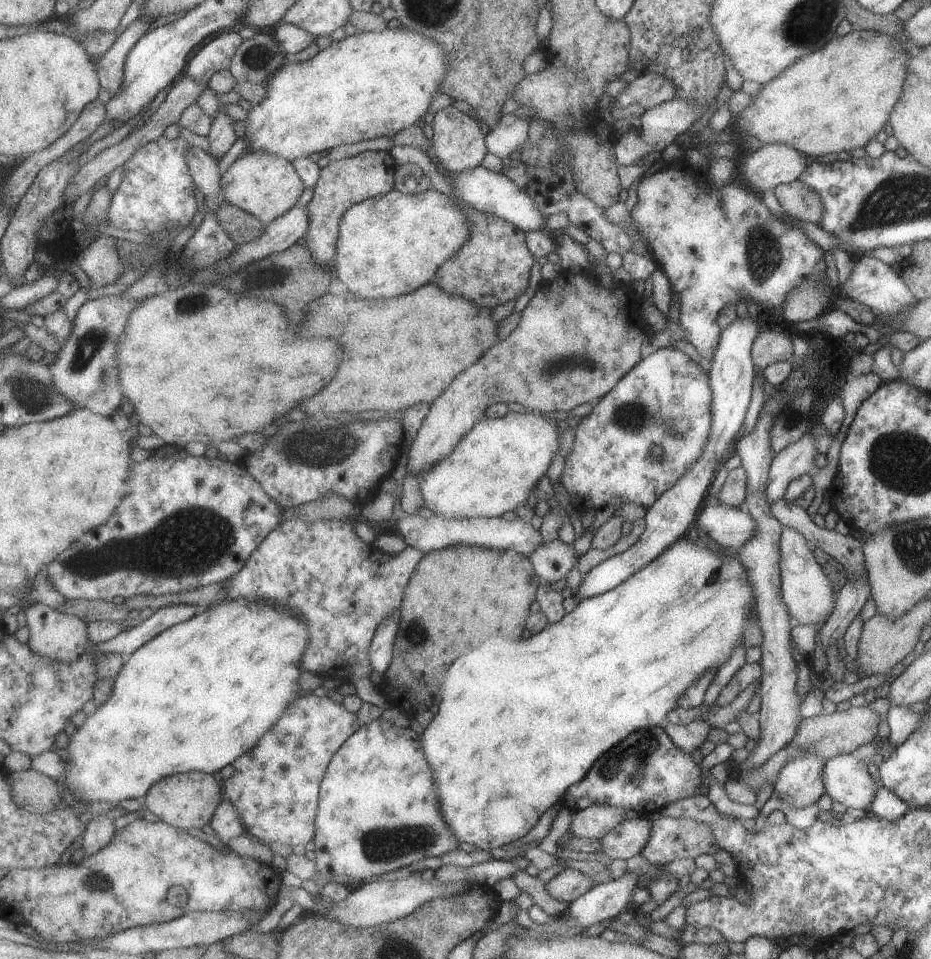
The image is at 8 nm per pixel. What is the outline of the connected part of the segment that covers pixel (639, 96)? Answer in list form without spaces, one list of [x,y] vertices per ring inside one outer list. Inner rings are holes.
[[[648,72],[629,82],[628,88],[624,88],[616,96],[616,100],[621,105],[640,104],[642,108],[646,109],[675,98],[676,88],[674,88],[672,80],[668,80],[660,74]]]

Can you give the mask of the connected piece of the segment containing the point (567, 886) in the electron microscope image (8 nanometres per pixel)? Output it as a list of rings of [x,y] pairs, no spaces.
[[[570,866],[564,868],[558,876],[546,884],[548,892],[554,898],[568,902],[568,904],[572,904],[572,902],[584,896],[594,885],[594,880],[585,872]]]

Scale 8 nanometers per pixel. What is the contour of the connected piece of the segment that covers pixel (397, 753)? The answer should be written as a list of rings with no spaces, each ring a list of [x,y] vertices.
[[[379,718],[364,725],[334,757],[323,783],[315,838],[320,867],[315,881],[322,888],[331,882],[321,881],[321,874],[330,879],[348,875],[357,881],[370,882],[386,872],[412,866],[424,858],[441,857],[460,850],[462,842],[442,814],[440,792],[432,774],[434,768],[420,738],[422,736],[410,727],[396,726]]]

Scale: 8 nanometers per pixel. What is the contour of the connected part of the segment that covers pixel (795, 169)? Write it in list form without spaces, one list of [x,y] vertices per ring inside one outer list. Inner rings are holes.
[[[764,144],[758,151],[743,154],[738,160],[741,178],[763,194],[764,190],[798,180],[806,170],[806,154],[788,144]]]

